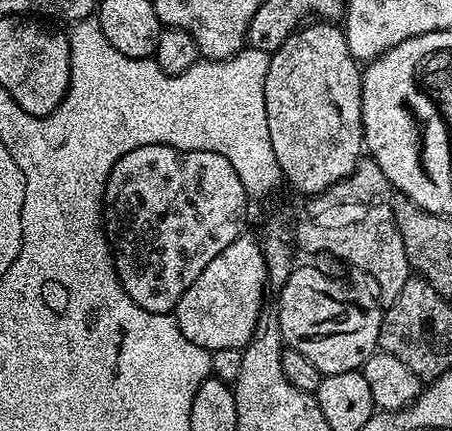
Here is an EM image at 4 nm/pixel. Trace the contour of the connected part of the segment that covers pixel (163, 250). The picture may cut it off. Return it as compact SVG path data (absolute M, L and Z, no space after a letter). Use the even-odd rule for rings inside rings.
M167 144L140 146L124 154L108 174L102 207L104 231L114 257L114 269L118 271L128 298L149 312L173 313L184 290L204 274L204 266L208 266L220 250L243 235L246 203L248 197L244 182L240 182L240 174L236 174L236 170L232 170L232 162L220 154L185 152Z

